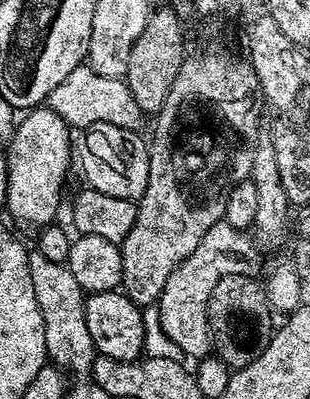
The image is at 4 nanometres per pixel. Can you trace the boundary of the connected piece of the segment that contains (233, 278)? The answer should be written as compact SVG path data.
M243 272L227 274L227 278L219 278L215 290L211 290L207 327L213 337L212 351L230 370L246 368L255 362L255 358L267 350L267 342L275 331L275 313L269 307L269 297L265 295L262 281L251 277Z

